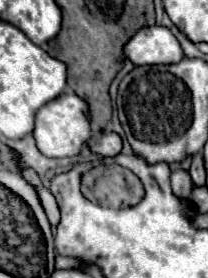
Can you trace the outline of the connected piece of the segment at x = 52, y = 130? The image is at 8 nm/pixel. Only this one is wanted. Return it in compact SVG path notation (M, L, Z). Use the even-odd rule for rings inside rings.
M67 90L61 96L49 100L45 106L41 106L35 114L35 128L33 138L37 142L37 148L49 156L49 158L63 158L63 156L75 156L81 152L85 140L89 138L89 112L87 102L81 100L75 92Z

